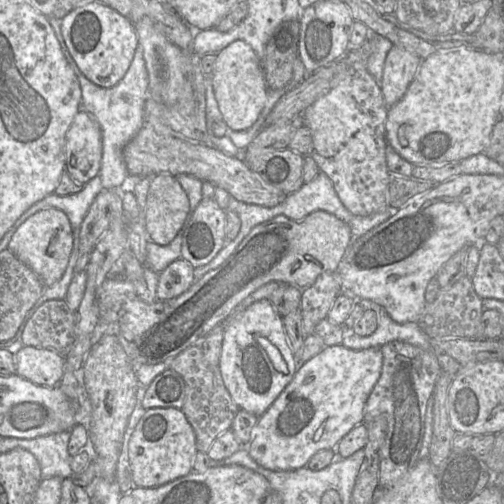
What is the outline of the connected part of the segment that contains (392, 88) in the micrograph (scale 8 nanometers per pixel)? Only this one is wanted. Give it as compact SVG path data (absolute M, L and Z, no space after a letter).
M398 45L388 51L381 90L387 106L394 105L405 94L420 65L420 57Z

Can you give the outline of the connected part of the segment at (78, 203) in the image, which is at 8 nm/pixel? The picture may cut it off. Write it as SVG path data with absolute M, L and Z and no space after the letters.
M100 174L87 182L77 193L60 196L52 193L27 209L20 217L27 219L39 210L57 208L69 218L73 231L73 248L78 248L82 222L96 196L102 191L103 185Z

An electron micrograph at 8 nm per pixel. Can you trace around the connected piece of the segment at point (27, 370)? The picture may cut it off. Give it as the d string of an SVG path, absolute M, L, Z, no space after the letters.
M22 346L14 352L16 374L36 385L57 386L65 358L51 349Z

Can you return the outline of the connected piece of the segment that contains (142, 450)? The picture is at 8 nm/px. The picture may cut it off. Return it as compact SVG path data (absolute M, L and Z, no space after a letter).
M181 409L146 410L128 443L129 464L135 486L159 487L190 474L197 452L194 429Z

